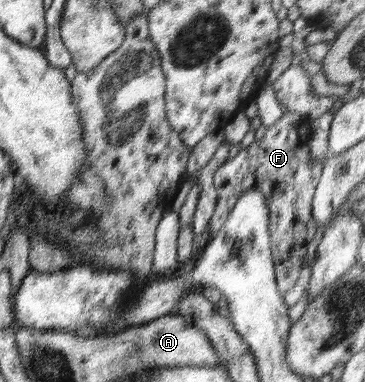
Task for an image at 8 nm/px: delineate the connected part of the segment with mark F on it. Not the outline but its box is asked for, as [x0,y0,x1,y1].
[209,111,323,295]

